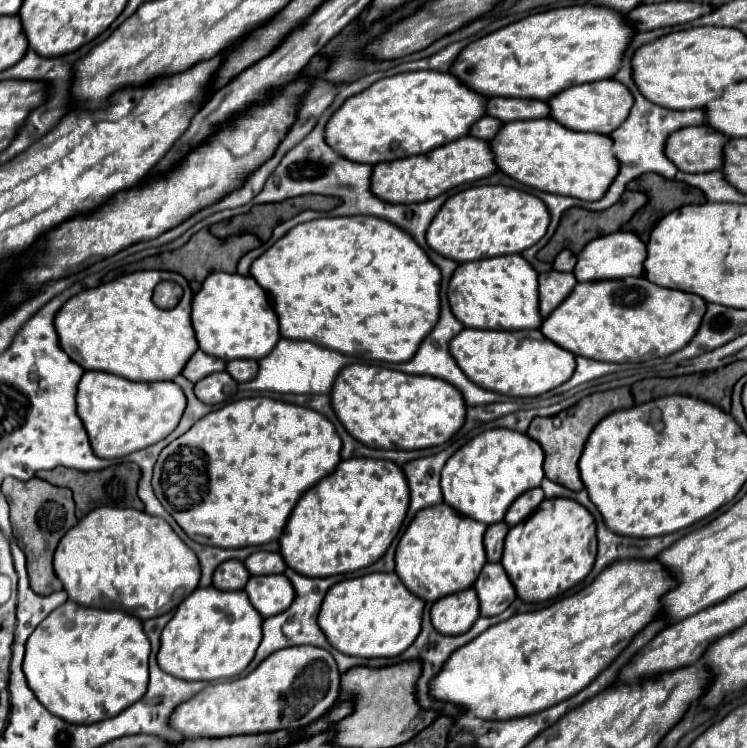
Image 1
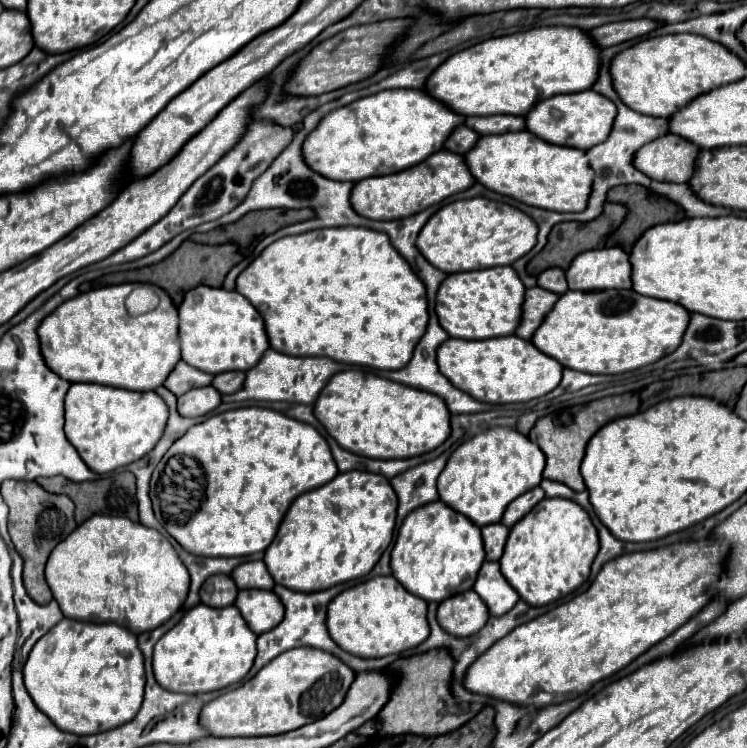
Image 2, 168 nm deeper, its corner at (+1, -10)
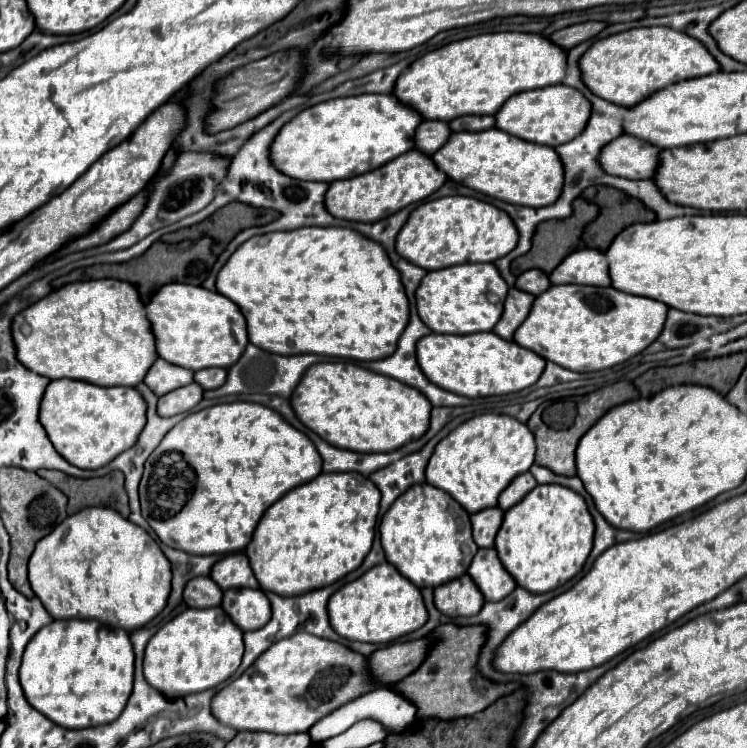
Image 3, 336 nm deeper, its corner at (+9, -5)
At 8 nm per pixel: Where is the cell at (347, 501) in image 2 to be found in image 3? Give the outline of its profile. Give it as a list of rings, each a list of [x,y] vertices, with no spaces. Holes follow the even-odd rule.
[[[356,471],[320,473],[316,479],[288,491],[266,511],[262,523],[258,523],[258,531],[254,531],[254,539],[246,547],[246,555],[260,587],[266,591],[278,591],[278,595],[300,595],[302,591],[330,585],[358,569],[374,541],[380,497],[378,487]]]

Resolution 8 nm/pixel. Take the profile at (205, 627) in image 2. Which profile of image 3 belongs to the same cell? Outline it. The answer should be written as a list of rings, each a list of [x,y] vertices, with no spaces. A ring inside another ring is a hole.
[[[222,607],[184,609],[164,623],[146,645],[144,675],[164,695],[190,695],[216,687],[230,679],[240,667],[244,653],[242,629],[232,623]]]

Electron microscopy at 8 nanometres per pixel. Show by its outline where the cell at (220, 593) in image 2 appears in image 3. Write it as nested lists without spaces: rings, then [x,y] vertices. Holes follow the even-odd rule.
[[[194,577],[184,589],[184,601],[196,609],[216,607],[222,603],[222,589],[210,577]]]

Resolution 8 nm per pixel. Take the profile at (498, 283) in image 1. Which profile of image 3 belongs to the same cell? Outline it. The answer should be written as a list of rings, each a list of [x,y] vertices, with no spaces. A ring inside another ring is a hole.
[[[464,263],[428,271],[416,291],[416,307],[420,319],[434,333],[468,335],[494,329],[502,317],[506,293],[508,283],[502,279],[494,263]]]

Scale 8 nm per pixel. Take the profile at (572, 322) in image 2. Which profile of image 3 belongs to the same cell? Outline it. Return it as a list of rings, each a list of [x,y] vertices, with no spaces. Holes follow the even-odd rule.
[[[552,285],[536,297],[530,315],[514,333],[514,341],[570,371],[602,371],[652,345],[666,323],[668,309],[662,301],[630,295],[614,287]]]

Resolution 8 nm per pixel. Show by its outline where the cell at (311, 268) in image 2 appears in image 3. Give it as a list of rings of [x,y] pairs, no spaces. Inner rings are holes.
[[[300,227],[256,235],[242,243],[220,269],[216,289],[242,309],[250,343],[278,355],[316,353],[352,361],[386,359],[394,353],[398,335],[410,317],[402,279],[384,247],[348,227]]]

